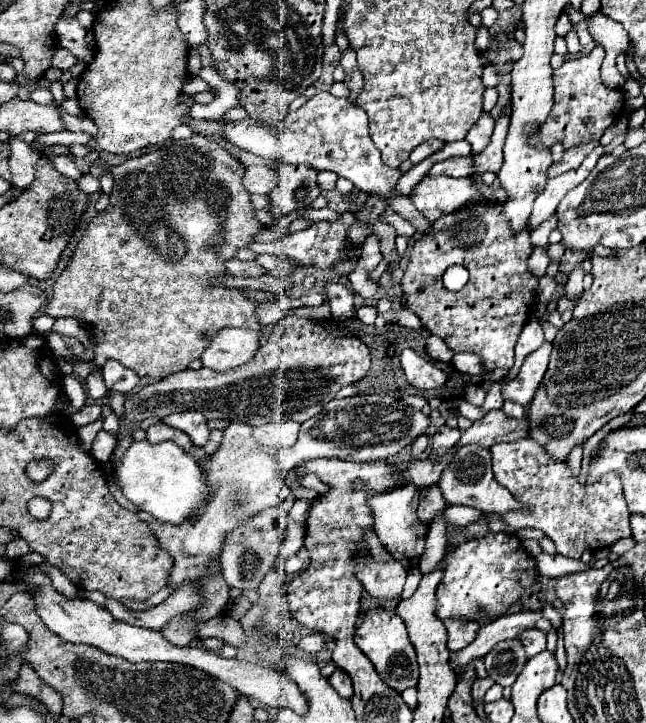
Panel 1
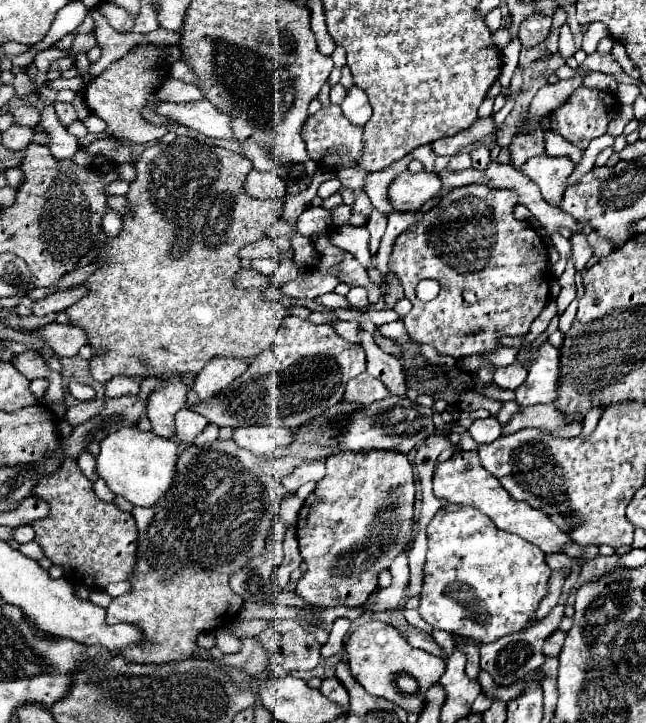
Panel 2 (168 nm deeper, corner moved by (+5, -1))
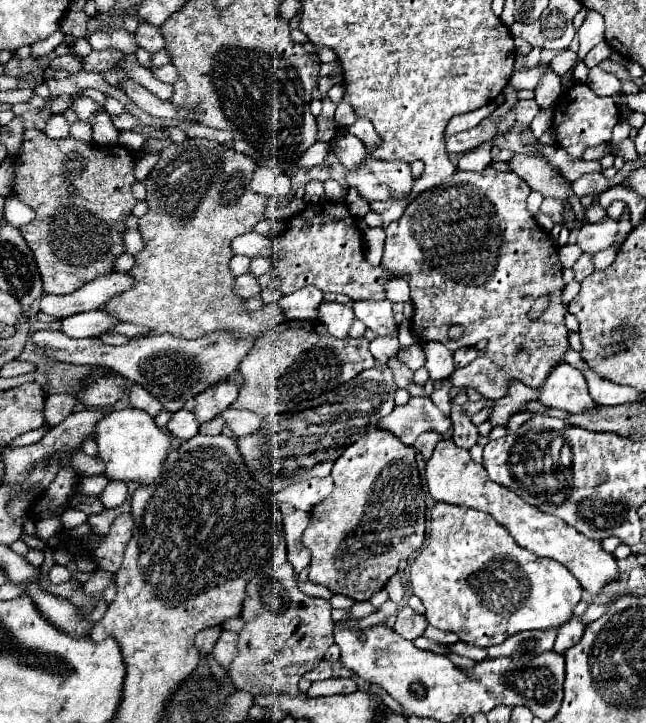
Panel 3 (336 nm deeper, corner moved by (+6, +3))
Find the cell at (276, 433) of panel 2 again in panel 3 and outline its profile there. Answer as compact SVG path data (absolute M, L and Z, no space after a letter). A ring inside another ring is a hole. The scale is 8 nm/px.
M227 409L225 413L221 413L227 427L237 435L237 437L247 437L247 435L255 435L261 431L261 423L263 419L259 415L253 415L251 411L237 411L237 409Z

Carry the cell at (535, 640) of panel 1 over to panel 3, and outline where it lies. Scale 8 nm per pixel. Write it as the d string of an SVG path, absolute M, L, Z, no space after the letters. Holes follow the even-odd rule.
M577 617L569 619L561 629L559 629L559 635L557 635L557 641L555 641L555 647L553 651L555 653L563 653L565 649L573 647L573 643L577 643L581 639L585 631L585 623L581 623Z

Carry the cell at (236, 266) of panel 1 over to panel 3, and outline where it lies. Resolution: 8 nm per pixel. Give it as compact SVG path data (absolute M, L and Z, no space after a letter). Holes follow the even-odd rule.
M243 273L235 281L235 293L243 299L249 299L249 297L261 293L261 285L257 283L257 277L253 273Z

